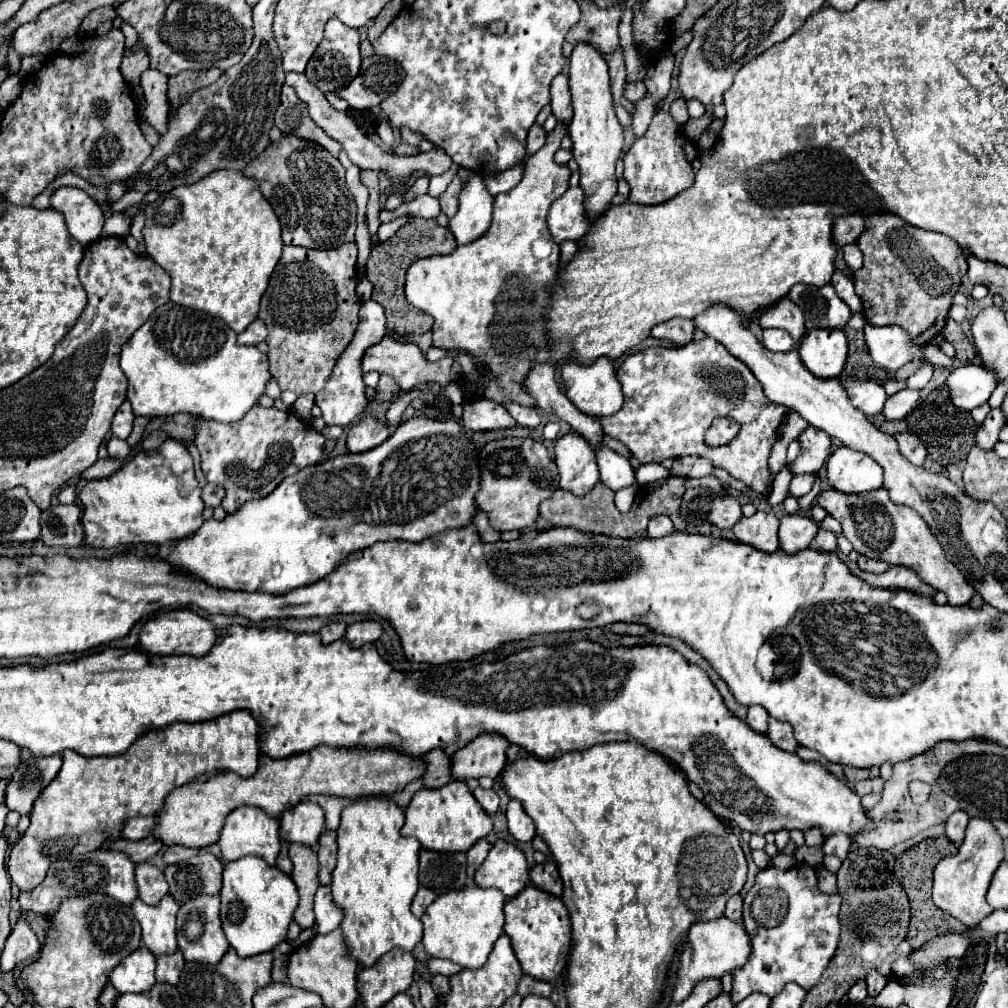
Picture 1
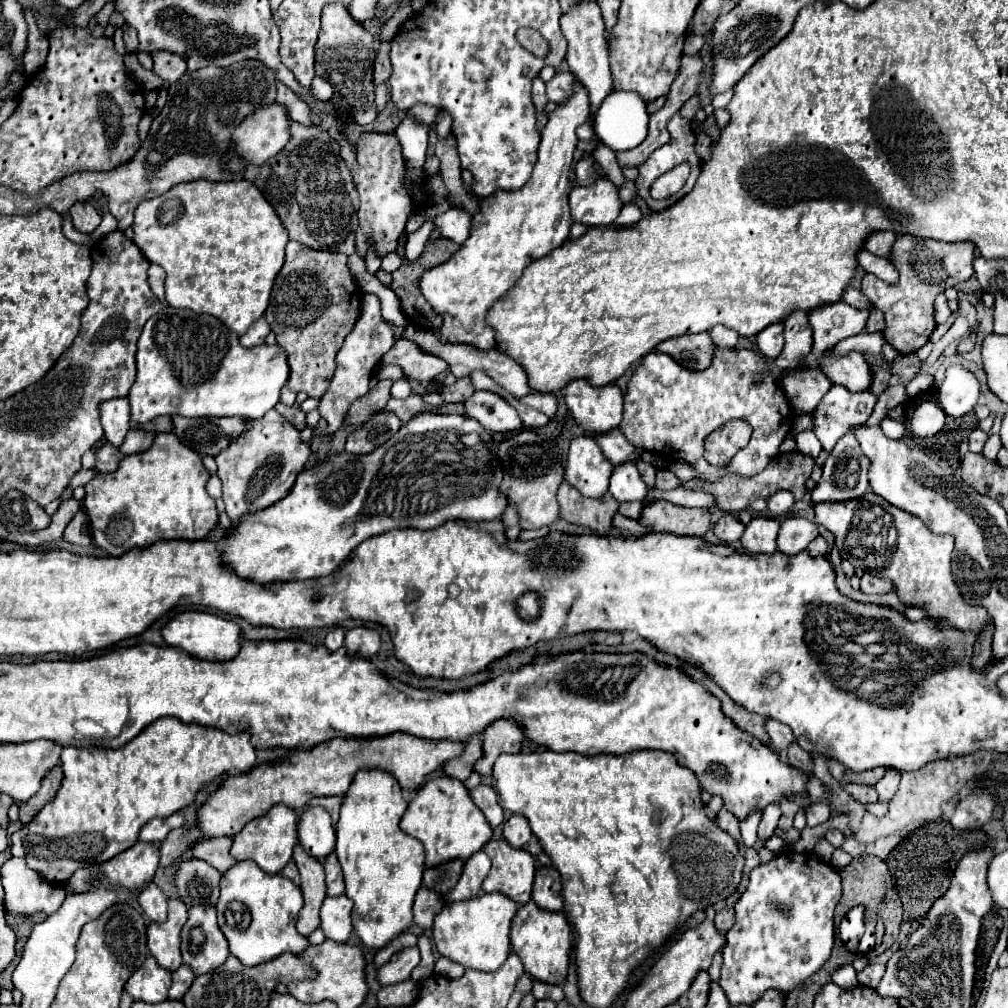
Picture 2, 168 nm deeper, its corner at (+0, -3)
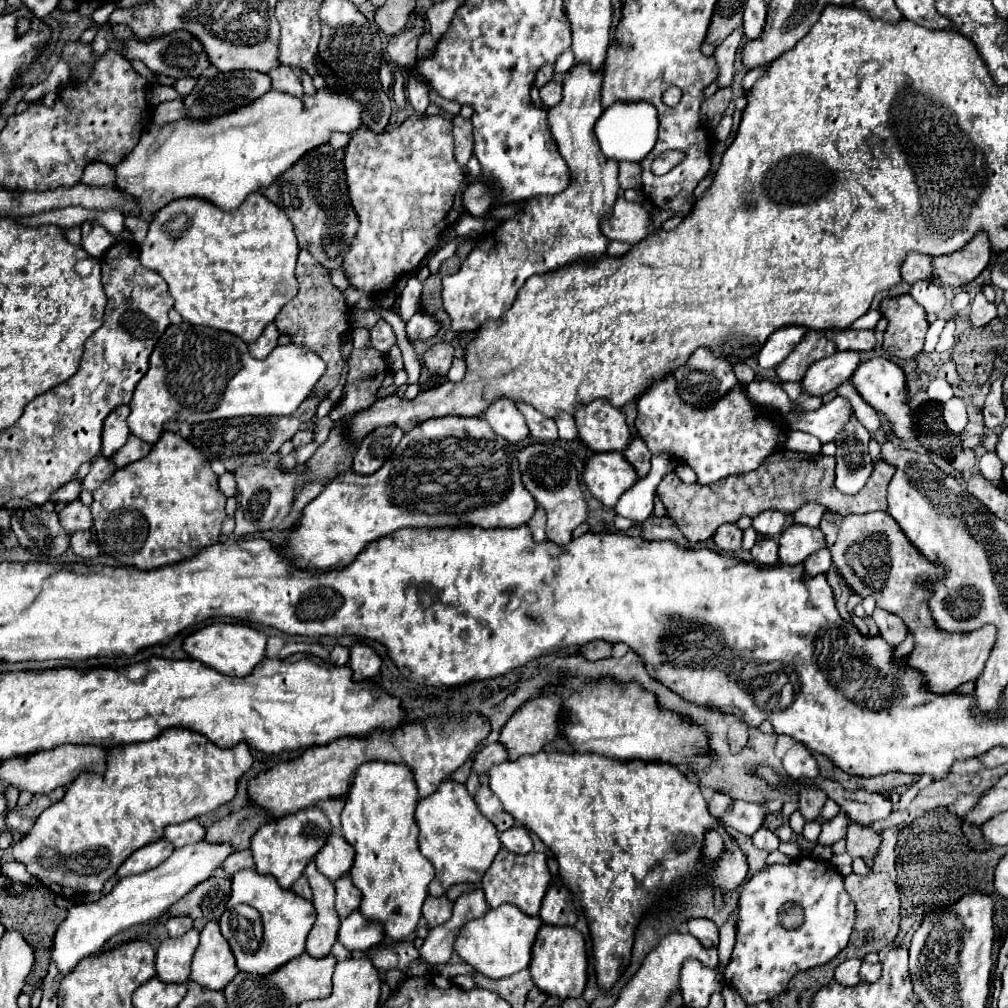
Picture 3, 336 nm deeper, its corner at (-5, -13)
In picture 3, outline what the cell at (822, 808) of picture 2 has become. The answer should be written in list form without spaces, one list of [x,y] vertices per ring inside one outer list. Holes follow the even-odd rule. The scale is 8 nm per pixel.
[[[827,799],[827,803],[825,803],[825,807],[821,809],[821,815],[819,815],[819,823],[823,823],[823,821],[829,821],[829,819],[833,819],[835,815],[839,813],[839,807],[837,807],[837,803],[833,801],[833,799]]]

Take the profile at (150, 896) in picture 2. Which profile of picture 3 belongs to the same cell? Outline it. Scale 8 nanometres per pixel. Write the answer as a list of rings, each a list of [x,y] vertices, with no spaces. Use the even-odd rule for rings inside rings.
[[[169,917],[165,921],[165,927],[169,931],[169,937],[181,937],[187,929],[193,927],[191,917]]]

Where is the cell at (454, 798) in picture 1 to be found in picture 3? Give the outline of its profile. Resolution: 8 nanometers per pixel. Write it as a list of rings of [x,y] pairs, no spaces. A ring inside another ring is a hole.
[[[451,779],[443,781],[433,795],[419,799],[415,821],[419,827],[419,851],[435,867],[435,879],[429,885],[429,893],[435,897],[455,883],[479,883],[501,849],[493,823],[481,815],[465,785]]]

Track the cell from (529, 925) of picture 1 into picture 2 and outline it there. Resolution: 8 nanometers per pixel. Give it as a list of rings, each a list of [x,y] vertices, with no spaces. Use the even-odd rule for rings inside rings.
[[[528,901],[528,905],[524,905],[520,913],[516,913],[516,921],[512,921],[514,953],[520,957],[524,971],[532,979],[544,981],[544,983],[556,983],[556,985],[564,983],[570,967],[570,949],[572,949],[570,935],[572,935],[572,929],[562,911],[560,913],[544,911],[536,907],[534,901]]]

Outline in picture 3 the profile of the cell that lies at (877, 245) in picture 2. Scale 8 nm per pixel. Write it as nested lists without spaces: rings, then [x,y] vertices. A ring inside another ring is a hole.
[[[911,253],[901,263],[901,277],[905,283],[915,283],[919,279],[929,279],[931,275],[931,257],[921,253]]]

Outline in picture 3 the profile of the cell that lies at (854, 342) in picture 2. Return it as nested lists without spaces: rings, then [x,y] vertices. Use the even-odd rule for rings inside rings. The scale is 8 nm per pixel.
[[[859,351],[833,353],[809,367],[809,371],[803,377],[803,387],[807,393],[821,397],[837,389],[841,383],[845,383],[853,375],[857,365],[859,365]]]

